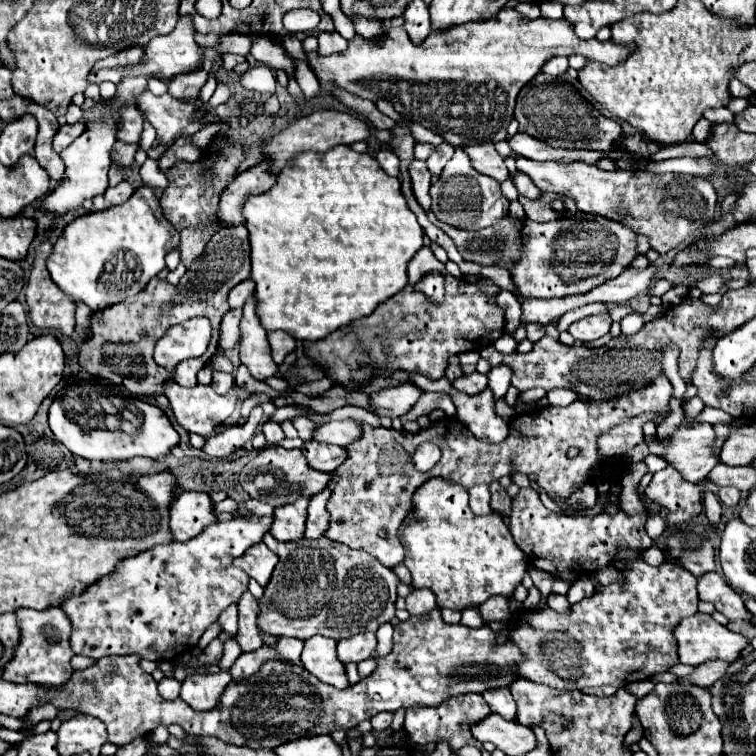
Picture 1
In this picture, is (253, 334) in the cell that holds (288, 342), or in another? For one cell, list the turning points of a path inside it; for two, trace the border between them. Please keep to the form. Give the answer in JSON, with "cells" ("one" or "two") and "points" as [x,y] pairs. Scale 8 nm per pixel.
{"cells":"two","points":[[267,332],[267,338],[271,347],[272,359],[274,360],[274,363],[276,363],[276,365],[278,366]]}

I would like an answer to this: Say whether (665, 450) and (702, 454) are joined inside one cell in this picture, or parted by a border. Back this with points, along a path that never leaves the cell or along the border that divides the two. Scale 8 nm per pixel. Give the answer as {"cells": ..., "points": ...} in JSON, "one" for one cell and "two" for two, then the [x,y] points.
{"cells":"one","points":[[685,446]]}

